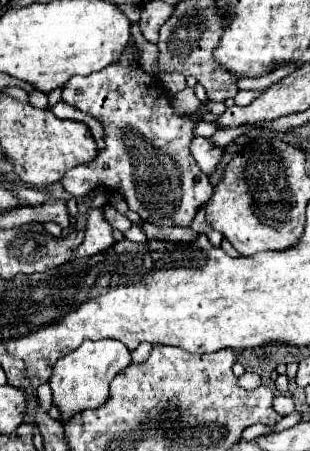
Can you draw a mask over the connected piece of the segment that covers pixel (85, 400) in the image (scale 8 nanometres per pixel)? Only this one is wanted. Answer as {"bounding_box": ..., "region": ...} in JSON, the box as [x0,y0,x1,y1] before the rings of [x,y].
{"bounding_box":[51,340,131,422],"region":[[[87,340],[77,350],[59,358],[51,376],[53,404],[61,412],[61,422],[67,422],[71,416],[83,410],[95,410],[103,406],[109,398],[109,382],[121,374],[131,364],[131,352],[123,342],[117,340]]]}

